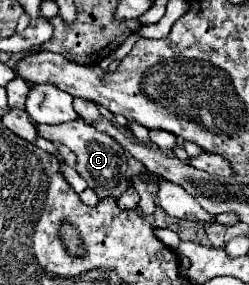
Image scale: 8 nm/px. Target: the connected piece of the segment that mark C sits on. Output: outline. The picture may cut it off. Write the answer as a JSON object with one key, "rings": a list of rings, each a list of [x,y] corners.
{"rings":[[[80,117],[72,123],[66,125],[56,125],[56,127],[38,127],[38,135],[50,141],[60,141],[64,145],[68,145],[74,155],[76,155],[76,171],[78,175],[88,183],[88,187],[98,195],[98,199],[118,199],[128,187],[130,187],[130,179],[128,179],[128,155],[124,153],[124,149],[108,139],[108,135],[100,133],[100,131],[92,131],[92,127],[88,127]]]}

